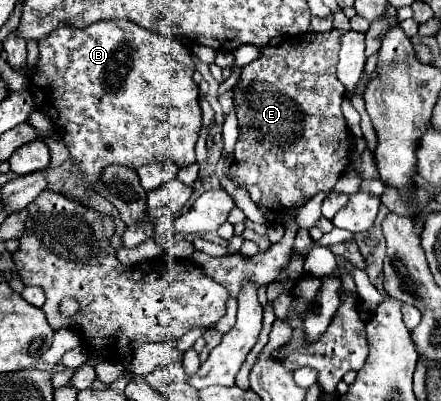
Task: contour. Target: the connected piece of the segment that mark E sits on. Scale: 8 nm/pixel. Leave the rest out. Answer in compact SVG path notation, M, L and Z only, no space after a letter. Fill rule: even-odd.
M331 29L327 33L301 33L263 49L263 55L243 67L241 81L235 85L235 109L239 117L239 141L235 149L235 161L253 161L259 167L257 187L261 189L259 211L265 223L271 225L267 215L279 215L297 203L307 203L317 193L329 195L349 165L355 137L347 127L347 119L341 113L341 101L347 93L345 85L337 79L337 61L341 49L341 31Z

